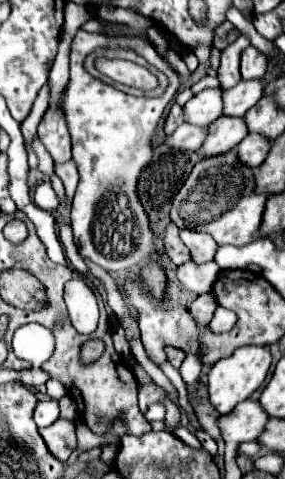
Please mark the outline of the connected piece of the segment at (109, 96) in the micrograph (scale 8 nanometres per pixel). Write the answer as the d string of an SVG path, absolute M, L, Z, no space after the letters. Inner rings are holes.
M78 29L70 47L70 81L66 85L62 111L66 115L68 131L72 137L72 159L80 173L80 183L72 201L72 229L74 243L82 257L94 261L106 271L126 273L150 263L156 253L156 235L150 229L150 217L138 199L138 177L154 155L154 135L164 109L174 101L182 79L180 75L156 53L146 37L108 37ZM94 49L134 49L138 55L168 75L170 87L158 99L130 97L84 69L84 59Z

